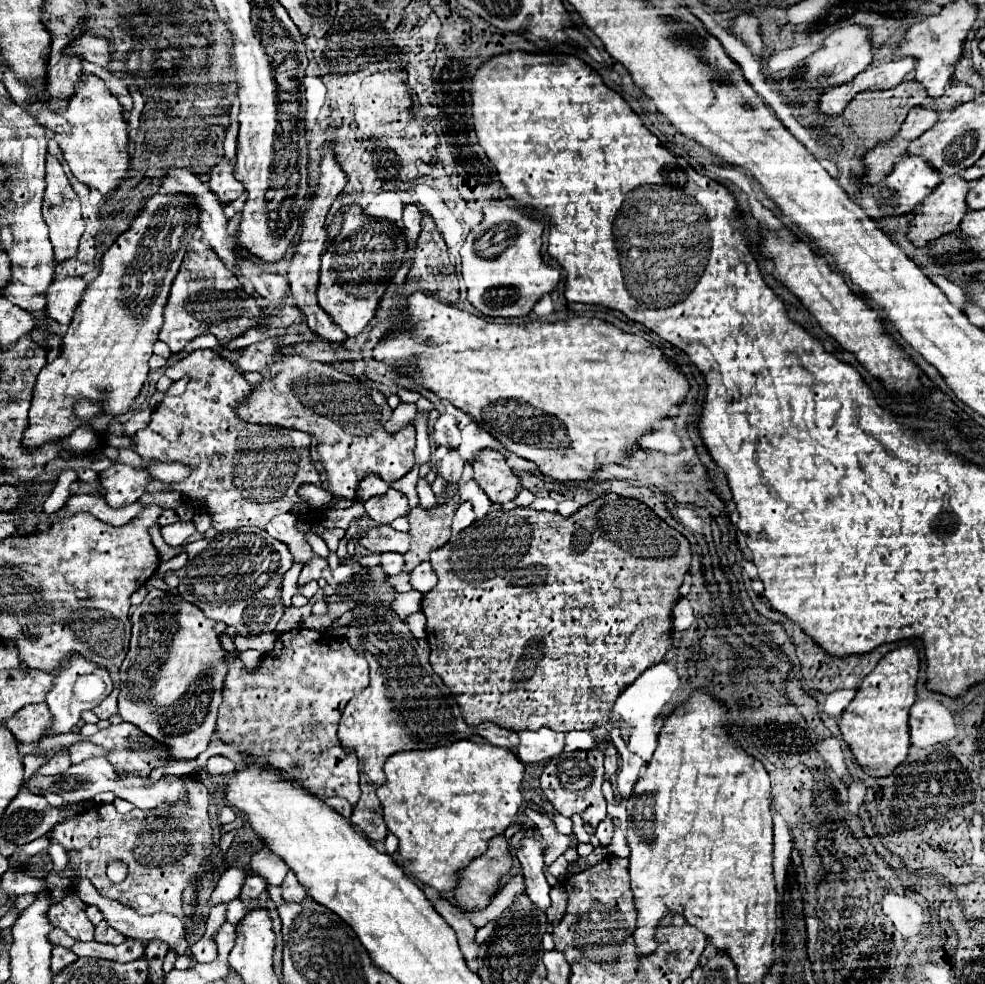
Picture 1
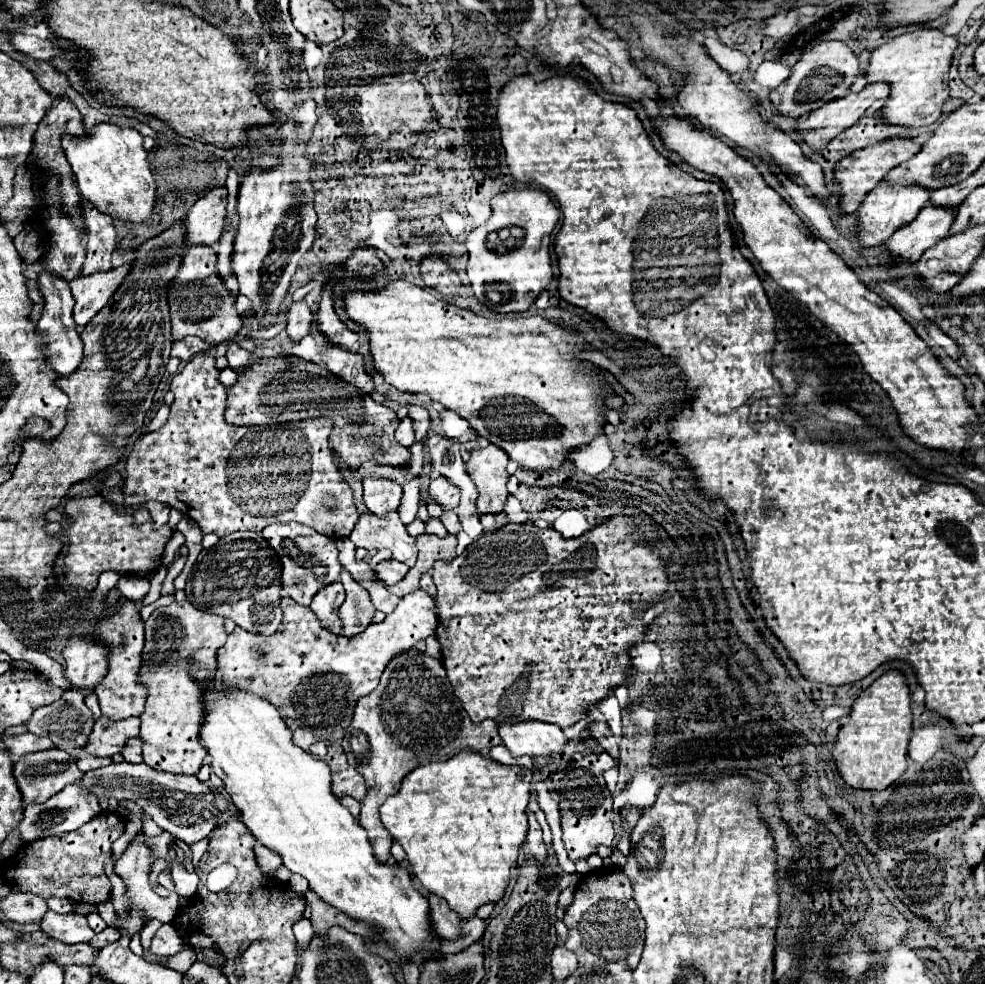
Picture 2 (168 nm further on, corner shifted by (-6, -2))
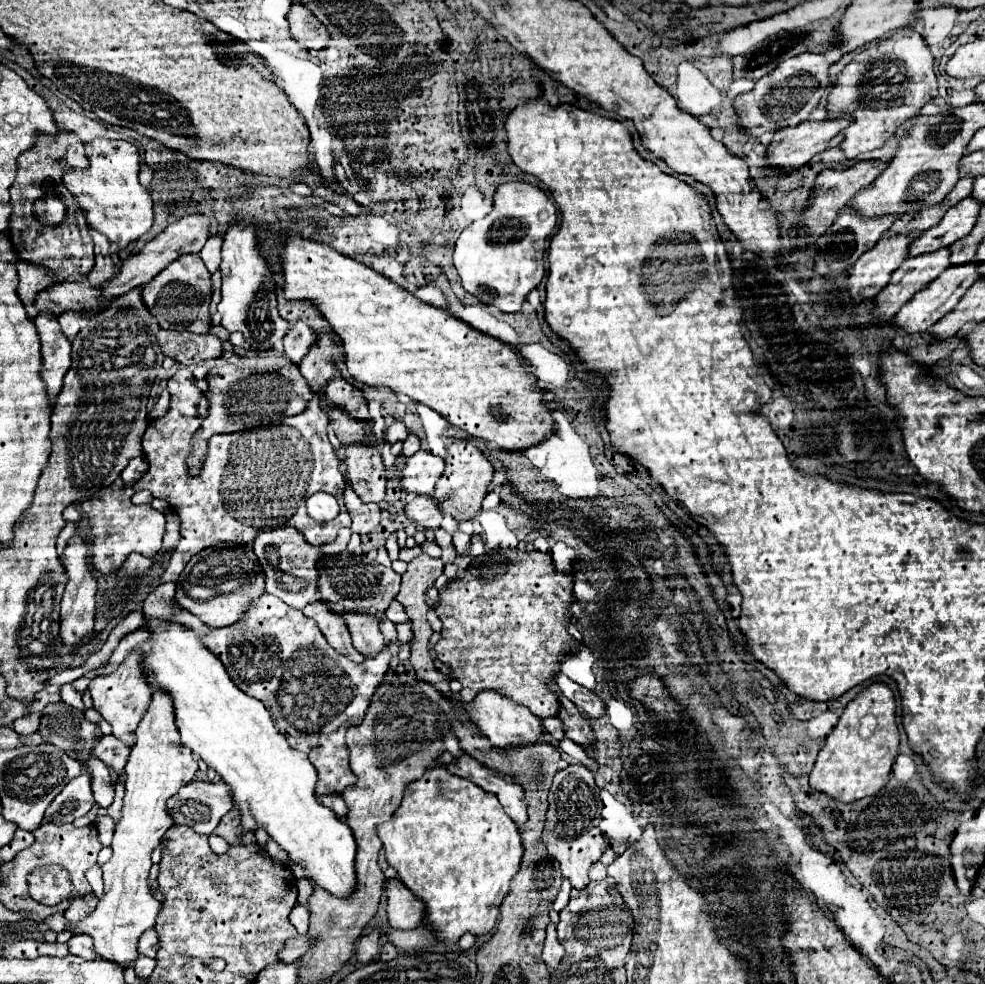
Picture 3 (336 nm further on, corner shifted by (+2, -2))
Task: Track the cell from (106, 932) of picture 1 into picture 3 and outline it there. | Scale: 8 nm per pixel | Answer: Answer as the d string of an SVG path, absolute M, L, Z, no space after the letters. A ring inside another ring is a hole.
M74 935L70 941L68 941L68 945L70 945L70 953L74 953L74 955L78 955L78 957L82 957L82 959L94 959L96 955L94 955L94 949L92 949L92 941L88 939L88 935Z

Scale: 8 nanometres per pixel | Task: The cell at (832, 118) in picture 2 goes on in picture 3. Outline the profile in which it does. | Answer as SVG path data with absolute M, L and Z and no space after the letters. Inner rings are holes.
M826 119L826 121L804 121L796 127L786 127L774 133L768 145L766 167L792 173L806 165L816 153L828 149L832 137L836 137L850 119Z

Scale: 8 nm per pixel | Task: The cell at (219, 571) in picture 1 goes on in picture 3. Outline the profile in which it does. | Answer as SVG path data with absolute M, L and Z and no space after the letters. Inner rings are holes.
M250 547L204 549L194 555L176 581L176 603L194 613L210 627L228 627L236 623L248 609L250 601L264 593L264 573Z

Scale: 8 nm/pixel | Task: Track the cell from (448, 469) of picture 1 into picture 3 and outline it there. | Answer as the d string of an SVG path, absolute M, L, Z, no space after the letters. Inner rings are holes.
M416 495L406 505L406 517L428 529L438 529L442 523L442 515L440 511L436 511L436 503L432 503L432 499L426 495Z

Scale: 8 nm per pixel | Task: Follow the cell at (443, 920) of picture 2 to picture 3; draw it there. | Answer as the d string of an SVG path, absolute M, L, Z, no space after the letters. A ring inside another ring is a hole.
M386 879L386 897L388 897L388 923L394 929L414 929L422 923L424 905L412 895L410 889L404 889L398 879Z

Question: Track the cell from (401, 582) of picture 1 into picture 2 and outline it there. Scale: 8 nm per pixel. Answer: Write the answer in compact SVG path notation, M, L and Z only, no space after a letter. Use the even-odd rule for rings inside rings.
M364 573L364 575L356 577L356 581L358 581L364 589L370 591L372 603L374 603L374 607L376 607L378 611L382 611L382 613L388 615L388 613L392 613L392 611L396 609L396 605L400 603L400 597L388 593L388 589L384 587L384 583L380 583L380 581L374 577L374 573Z

